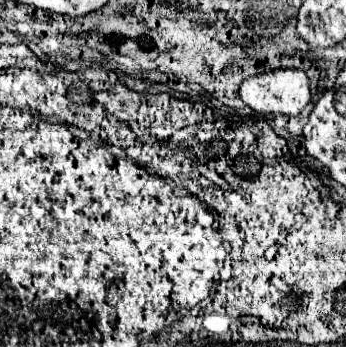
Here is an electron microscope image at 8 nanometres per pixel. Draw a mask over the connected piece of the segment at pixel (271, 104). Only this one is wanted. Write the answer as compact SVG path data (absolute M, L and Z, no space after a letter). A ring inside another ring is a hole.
M278 69L244 81L240 97L258 113L298 115L310 101L310 83L302 71Z

